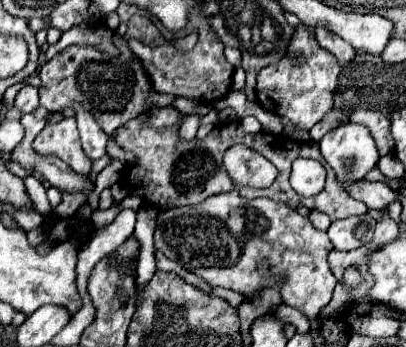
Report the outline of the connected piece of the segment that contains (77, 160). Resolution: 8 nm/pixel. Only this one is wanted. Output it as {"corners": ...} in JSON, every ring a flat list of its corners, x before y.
{"corners":[[65,118,57,124,45,126,39,134,37,140,33,142,33,148,39,154,53,154,67,162,75,172,79,174,89,174,91,172,91,160,85,158,79,142,79,130,75,126,75,118]]}

